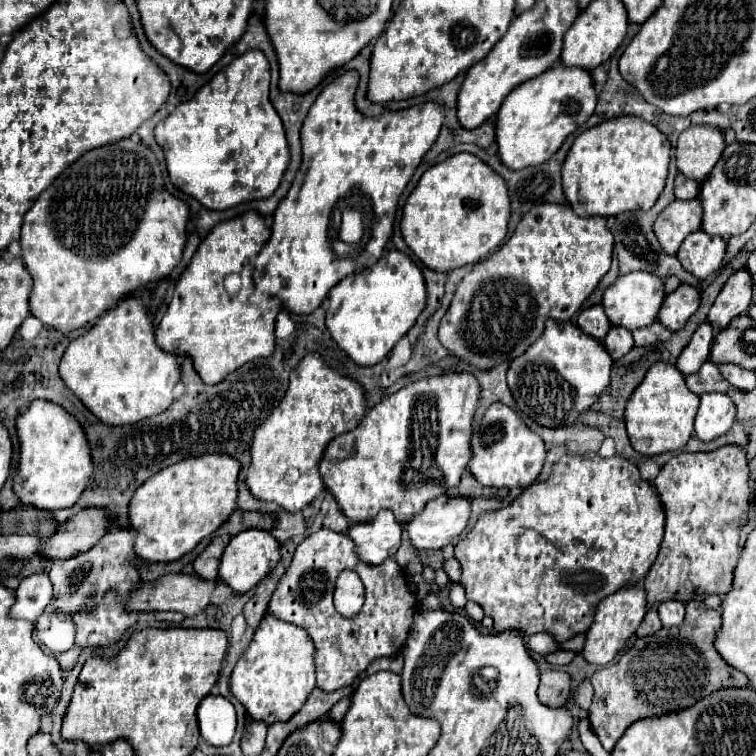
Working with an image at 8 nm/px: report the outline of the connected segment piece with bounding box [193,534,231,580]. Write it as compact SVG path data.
M221 534L221 536L213 538L211 544L197 556L197 560L193 562L193 566L195 566L195 572L197 572L201 578L207 578L207 580L215 580L215 578L217 578L219 560L221 560L223 548L229 544L229 540L231 540L231 536Z

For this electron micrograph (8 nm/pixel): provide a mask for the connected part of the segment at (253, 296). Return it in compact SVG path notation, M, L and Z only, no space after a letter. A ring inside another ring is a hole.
M255 210L213 226L177 280L173 300L157 326L159 346L191 356L205 384L217 384L245 362L275 352L275 318L281 312L281 300L277 296L263 296L253 284L255 258L269 240L269 234L265 218ZM233 272L243 278L237 296L229 296L223 286L225 276Z

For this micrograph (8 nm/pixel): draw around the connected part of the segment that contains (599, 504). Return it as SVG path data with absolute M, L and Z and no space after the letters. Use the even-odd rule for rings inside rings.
M565 454L561 460L555 462L553 472L545 482L535 482L529 488L525 488L523 494L519 498L515 498L507 508L481 514L475 528L471 532L467 532L461 540L455 542L455 558L459 560L459 564L463 568L461 584L467 590L467 600L473 600L483 606L485 614L491 616L495 622L493 624L495 632L505 632L509 628L523 630L527 636L531 636L535 632L549 632L549 634L553 634L553 638L557 642L565 642L571 636L589 630L589 626L595 618L597 606L603 598L611 596L613 592L617 592L623 586L631 586L631 584L635 586L643 580L643 576L647 574L647 570L651 568L651 564L657 558L657 552L659 552L659 546L663 540L663 528L665 528L665 508L659 500L659 494L651 482L641 478L639 468L633 462L625 460L623 456L601 458L599 454L595 454L595 456Z

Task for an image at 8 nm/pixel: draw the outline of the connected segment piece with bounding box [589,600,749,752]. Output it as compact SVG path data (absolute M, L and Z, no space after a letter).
M693 600L687 604L681 626L661 628L653 636L637 638L615 664L605 666L591 676L595 694L589 708L589 722L607 752L615 748L617 740L635 720L689 708L719 688L749 686L747 676L731 668L719 656L715 648L719 628L721 612L707 608L701 600Z

